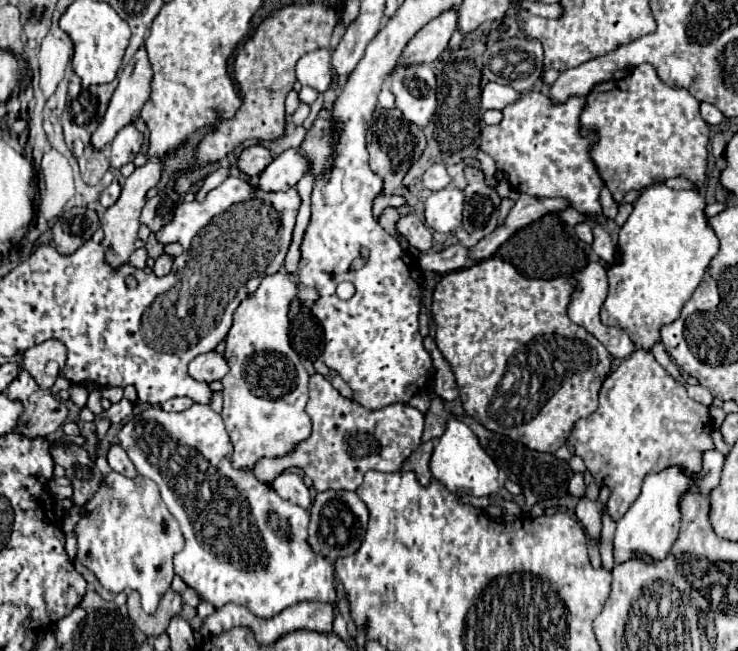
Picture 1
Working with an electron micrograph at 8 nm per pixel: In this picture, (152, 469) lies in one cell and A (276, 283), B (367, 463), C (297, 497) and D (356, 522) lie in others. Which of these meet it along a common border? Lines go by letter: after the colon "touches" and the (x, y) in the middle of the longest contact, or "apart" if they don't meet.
A: touches (232, 446)
B: touches (258, 479)
C: touches (286, 499)
D: touches (310, 545)

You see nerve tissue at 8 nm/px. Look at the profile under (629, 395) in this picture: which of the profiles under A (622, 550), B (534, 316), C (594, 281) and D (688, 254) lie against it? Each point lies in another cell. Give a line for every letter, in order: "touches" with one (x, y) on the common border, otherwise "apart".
A: touches (662, 470)
B: touches (591, 412)
C: touches (630, 353)
D: touches (643, 348)

